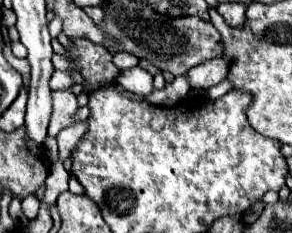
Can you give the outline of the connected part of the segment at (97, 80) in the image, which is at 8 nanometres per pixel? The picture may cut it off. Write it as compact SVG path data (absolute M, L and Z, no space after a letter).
M72 39L68 55L76 69L80 71L80 75L84 77L82 87L86 95L94 93L104 83L112 83L120 73L120 69L112 62L112 53L106 47L96 45L88 39Z

